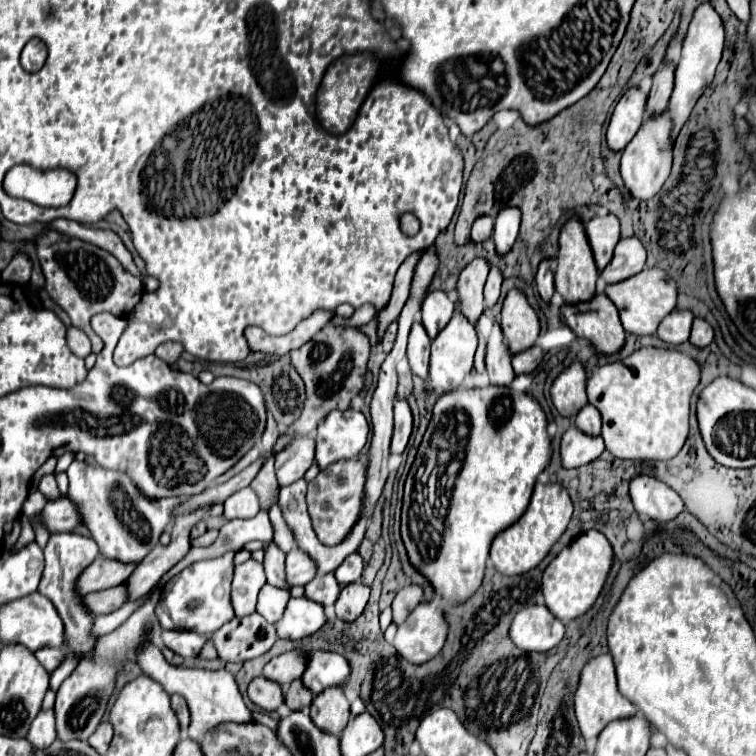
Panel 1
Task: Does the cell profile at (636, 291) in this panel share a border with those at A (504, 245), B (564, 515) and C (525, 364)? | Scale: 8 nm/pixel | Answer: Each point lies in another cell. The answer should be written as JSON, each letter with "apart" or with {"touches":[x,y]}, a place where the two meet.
{"A":"apart","B":"apart","C":"apart"}

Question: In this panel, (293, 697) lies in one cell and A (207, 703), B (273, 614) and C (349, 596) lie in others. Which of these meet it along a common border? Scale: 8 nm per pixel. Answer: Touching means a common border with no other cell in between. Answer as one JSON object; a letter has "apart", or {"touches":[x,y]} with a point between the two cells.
{"A":"apart","B":"apart","C":"apart"}

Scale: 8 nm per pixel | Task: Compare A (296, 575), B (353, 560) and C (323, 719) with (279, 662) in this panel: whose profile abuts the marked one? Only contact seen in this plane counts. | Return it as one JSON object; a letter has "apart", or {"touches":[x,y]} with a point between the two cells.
{"A":"apart","B":"apart","C":"apart"}

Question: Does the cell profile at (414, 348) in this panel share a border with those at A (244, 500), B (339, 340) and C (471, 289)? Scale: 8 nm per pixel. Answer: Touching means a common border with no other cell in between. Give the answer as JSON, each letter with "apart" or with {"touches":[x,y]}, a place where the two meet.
{"A":"apart","B":"apart","C":"apart"}

